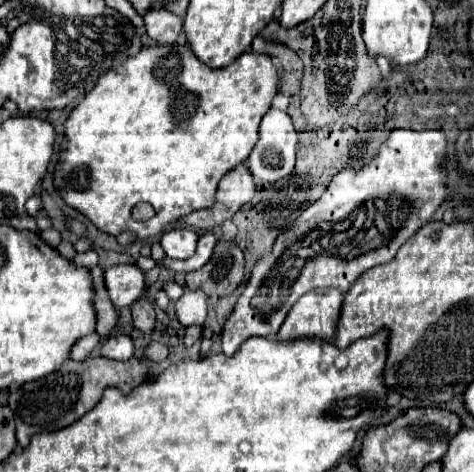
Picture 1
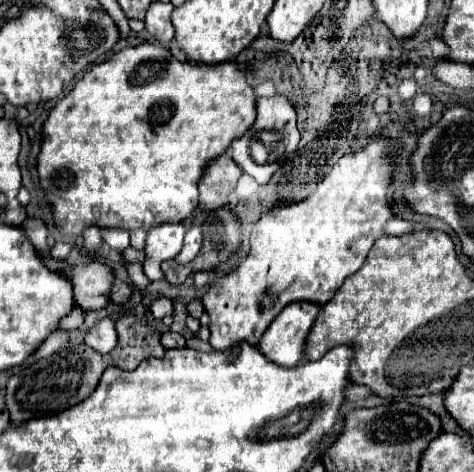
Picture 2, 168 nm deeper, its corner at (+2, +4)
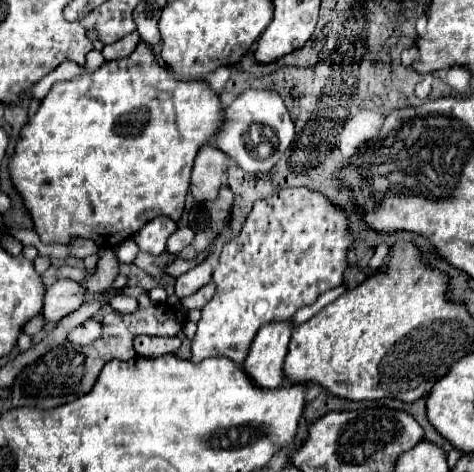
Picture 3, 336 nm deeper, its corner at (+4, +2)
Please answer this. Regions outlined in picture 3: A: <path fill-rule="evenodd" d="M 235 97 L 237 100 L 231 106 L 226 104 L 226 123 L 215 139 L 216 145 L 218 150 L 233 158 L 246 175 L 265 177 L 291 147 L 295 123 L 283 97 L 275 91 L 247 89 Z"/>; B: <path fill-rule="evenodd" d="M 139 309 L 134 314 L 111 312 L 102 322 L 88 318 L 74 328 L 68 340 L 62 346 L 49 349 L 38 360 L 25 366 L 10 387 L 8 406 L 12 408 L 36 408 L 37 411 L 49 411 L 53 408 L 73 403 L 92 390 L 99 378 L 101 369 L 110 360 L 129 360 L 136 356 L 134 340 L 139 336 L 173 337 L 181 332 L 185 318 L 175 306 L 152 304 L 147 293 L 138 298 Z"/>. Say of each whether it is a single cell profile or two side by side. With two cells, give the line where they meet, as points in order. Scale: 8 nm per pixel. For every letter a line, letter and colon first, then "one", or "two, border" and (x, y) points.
A: one
B: two, border (101, 322), (100, 337), (93, 343), (81, 346), (67, 340)

